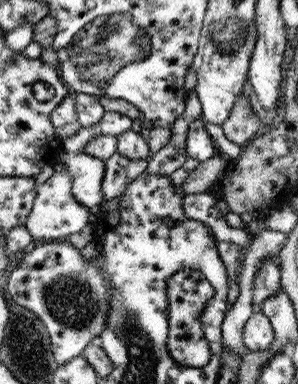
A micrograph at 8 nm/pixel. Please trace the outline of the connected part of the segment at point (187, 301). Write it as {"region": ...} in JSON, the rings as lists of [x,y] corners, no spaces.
{"region":[[[192,268],[178,270],[166,282],[166,301],[168,301],[166,349],[168,349],[168,355],[180,365],[200,367],[208,362],[210,351],[203,337],[202,323],[198,321],[198,316],[212,294],[210,283],[206,282],[198,270],[192,270]]]}

